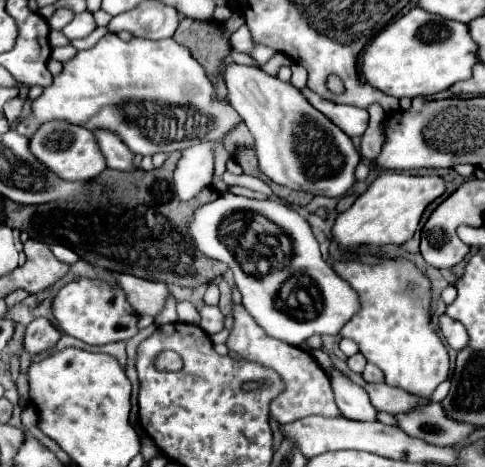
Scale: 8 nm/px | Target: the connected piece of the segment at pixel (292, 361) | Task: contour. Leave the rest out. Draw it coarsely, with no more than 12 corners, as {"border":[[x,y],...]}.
{"border":[[234,304],[228,350],[274,368],[286,390],[278,424],[340,416],[330,378],[308,350],[266,338]]}

